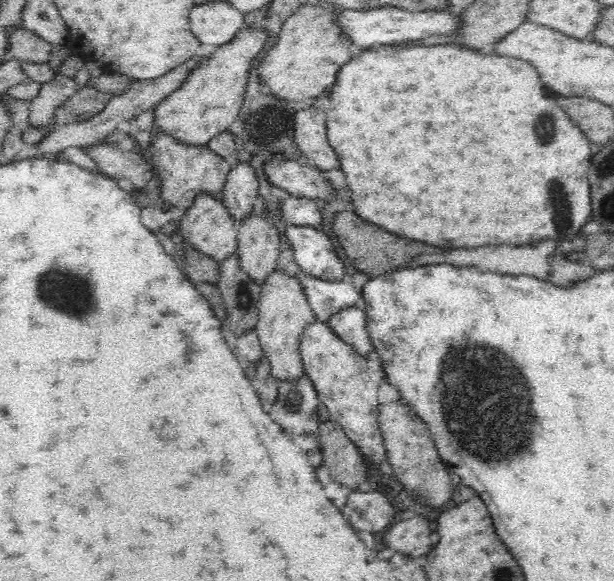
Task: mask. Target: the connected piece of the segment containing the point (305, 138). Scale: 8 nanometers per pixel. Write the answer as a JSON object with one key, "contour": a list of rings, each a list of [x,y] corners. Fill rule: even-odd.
{"contour":[[[312,102],[310,105],[300,108],[306,108],[306,110],[300,110],[300,112],[296,112],[296,116],[294,116],[294,142],[298,144],[297,147],[304,156],[309,158],[310,163],[314,167],[322,171],[338,168],[338,156],[334,154],[332,146],[330,146],[327,141],[325,107],[318,105],[316,102]]]}

